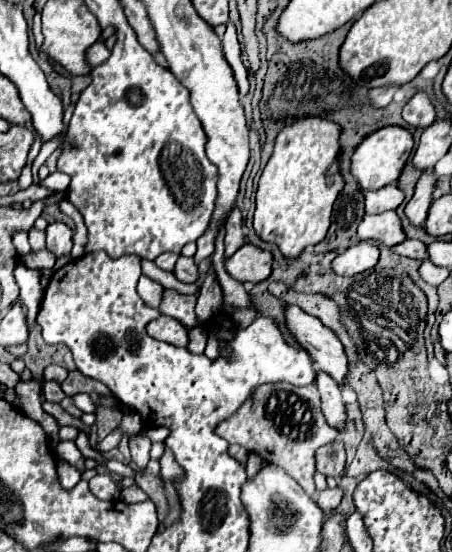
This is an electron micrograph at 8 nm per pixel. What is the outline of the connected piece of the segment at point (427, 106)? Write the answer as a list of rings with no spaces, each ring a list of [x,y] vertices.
[[[417,92],[401,112],[403,120],[417,128],[427,128],[435,120],[435,106],[425,92]]]

